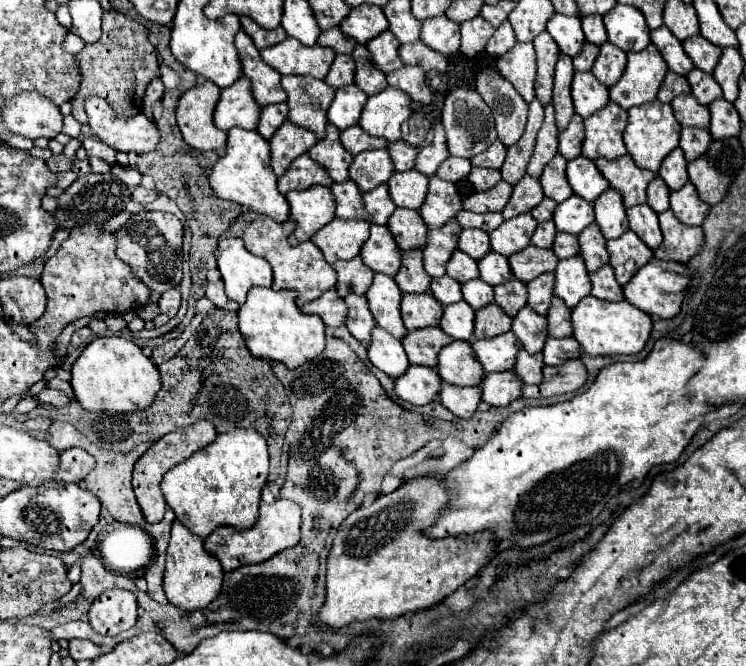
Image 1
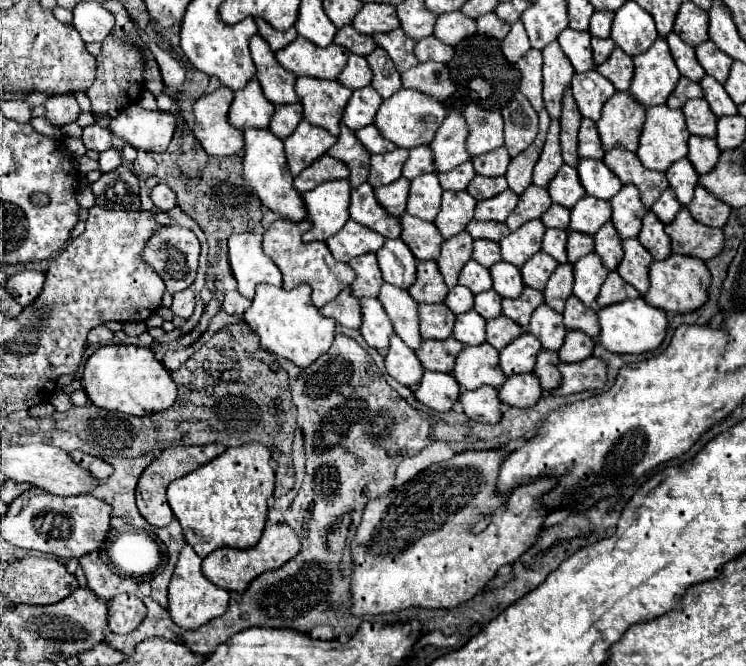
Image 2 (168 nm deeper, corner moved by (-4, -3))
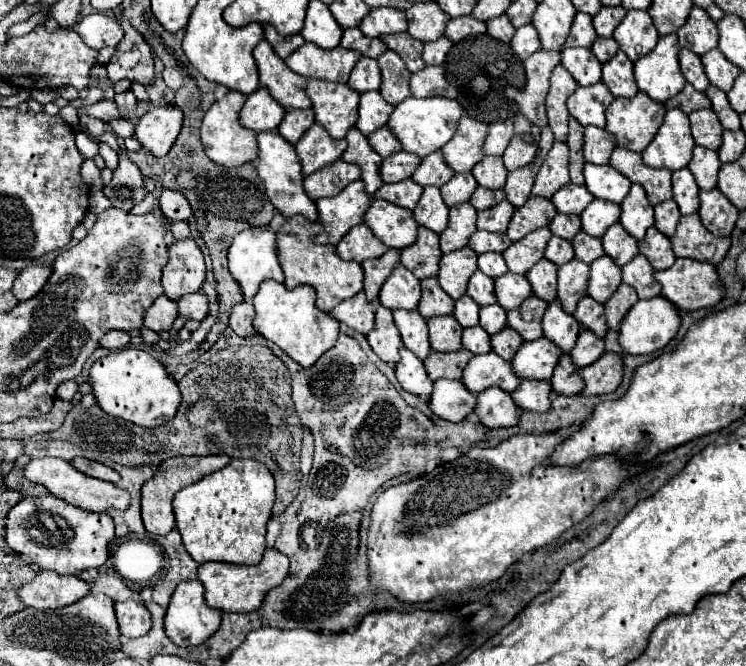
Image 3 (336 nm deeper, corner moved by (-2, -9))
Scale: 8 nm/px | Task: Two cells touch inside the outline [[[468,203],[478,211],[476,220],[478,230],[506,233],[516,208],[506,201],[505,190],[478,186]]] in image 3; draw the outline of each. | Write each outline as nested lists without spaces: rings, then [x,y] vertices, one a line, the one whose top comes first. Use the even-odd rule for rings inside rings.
[[[478,186],[468,203],[471,203],[476,211],[485,211],[506,200],[505,190],[485,189]]]
[[[503,200],[490,209],[479,211],[476,220],[477,229],[491,233],[506,233],[515,209],[509,201]]]

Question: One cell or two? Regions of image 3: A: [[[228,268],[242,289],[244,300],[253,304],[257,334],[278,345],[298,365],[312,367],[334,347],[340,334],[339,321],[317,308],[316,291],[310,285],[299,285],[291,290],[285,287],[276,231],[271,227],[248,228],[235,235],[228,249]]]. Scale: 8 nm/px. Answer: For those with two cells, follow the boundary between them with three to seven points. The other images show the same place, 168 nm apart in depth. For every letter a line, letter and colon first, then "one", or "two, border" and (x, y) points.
A: two, border (283, 283), (273, 279), (266, 279), (256, 290), (251, 299), (252, 301)

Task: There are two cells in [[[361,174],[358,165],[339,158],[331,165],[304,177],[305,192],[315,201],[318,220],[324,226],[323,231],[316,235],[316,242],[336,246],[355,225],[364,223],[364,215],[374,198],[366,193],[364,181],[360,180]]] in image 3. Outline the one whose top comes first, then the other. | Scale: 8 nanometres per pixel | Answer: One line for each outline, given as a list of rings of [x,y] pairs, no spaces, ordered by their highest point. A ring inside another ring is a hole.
[[[339,158],[331,165],[322,167],[312,175],[304,177],[305,192],[313,201],[334,197],[350,183],[360,180],[361,174],[358,165]]]
[[[363,180],[350,183],[334,197],[317,199],[318,220],[324,229],[316,235],[316,242],[338,245],[355,225],[364,223],[364,215],[373,200],[366,193]]]

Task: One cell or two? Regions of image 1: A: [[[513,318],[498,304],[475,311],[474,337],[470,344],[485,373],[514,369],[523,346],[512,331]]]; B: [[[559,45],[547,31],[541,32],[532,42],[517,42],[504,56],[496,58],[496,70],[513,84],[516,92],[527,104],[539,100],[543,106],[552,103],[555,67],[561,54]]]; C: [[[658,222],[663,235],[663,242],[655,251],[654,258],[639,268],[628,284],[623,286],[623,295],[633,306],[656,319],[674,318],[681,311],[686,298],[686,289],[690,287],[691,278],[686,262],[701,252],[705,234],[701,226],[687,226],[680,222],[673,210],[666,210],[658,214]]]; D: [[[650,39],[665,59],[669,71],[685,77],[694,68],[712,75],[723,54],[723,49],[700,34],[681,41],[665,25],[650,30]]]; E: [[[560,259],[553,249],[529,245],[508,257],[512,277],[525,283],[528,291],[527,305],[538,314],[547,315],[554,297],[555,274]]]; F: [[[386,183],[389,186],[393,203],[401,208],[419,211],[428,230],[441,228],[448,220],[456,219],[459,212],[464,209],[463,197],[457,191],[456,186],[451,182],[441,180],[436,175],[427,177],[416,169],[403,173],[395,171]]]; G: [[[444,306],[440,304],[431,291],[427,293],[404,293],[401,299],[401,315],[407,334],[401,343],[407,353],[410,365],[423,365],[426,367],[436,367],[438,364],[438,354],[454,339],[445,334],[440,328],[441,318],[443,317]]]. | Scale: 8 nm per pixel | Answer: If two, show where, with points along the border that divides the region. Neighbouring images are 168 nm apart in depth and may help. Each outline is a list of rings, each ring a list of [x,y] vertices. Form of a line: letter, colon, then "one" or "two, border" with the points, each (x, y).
A: two, border (511, 331), (509, 330), (492, 337), (474, 337)
B: two, border (532, 43), (537, 66), (533, 85), (536, 98)
C: two, border (654, 258), (672, 259), (685, 263)
D: two, border (682, 41), (682, 48), (695, 67)
E: two, border (553, 272), (541, 273), (525, 284)
F: two, border (428, 176), (427, 193), (418, 210)
G: two, border (439, 327), (426, 326), (408, 331)

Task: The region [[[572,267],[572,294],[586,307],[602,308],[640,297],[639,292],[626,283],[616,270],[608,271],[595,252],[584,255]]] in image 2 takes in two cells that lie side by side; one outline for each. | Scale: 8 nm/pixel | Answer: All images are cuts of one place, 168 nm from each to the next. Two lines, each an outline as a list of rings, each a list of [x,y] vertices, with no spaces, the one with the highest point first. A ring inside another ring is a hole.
[[[591,252],[572,264],[574,285],[572,294],[586,307],[595,307],[601,286],[610,272],[603,266],[599,255]]]
[[[613,270],[607,274],[605,282],[601,286],[595,307],[602,308],[613,305],[613,303],[621,303],[621,301],[632,300],[638,297],[640,297],[639,292],[632,285],[626,283],[616,270]]]

